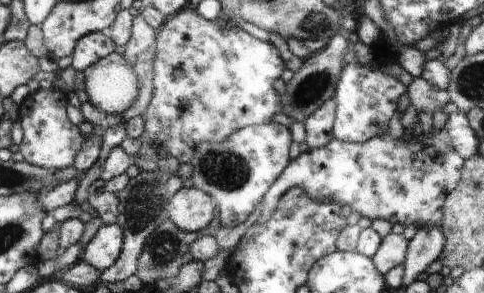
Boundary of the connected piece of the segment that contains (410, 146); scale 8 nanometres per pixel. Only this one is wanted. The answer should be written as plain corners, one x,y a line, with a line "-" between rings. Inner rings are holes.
444,129
439,133
431,132
429,137
419,134
417,138
412,138
409,141
404,141
403,136
398,140
393,140
389,134
371,138
363,143
342,142
334,139
324,148
309,150
303,154
295,153
291,165
287,166
282,177
267,190
265,197
262,199
263,206
261,206
259,218
255,220
255,224
251,228
245,230
245,234
243,234
236,249
248,247
252,239
258,236
268,224
283,194
295,187
302,187
310,197
315,199
336,201
343,205
347,204
347,206
351,207
355,219
361,217
371,221
385,219
390,221
392,225
400,223
405,227
410,224
416,225
417,228
434,225
441,227
443,202
457,187
461,179
464,160
451,147
450,139

